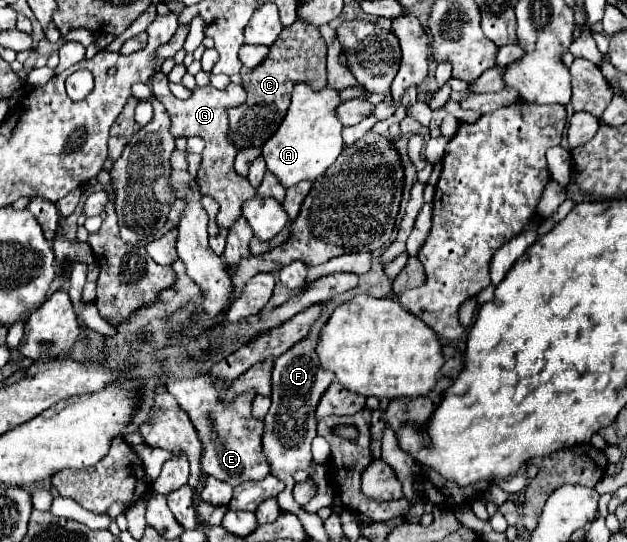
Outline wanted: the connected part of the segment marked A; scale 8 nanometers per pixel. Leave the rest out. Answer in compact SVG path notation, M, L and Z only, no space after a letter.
M297 84L293 88L287 116L283 118L277 132L263 146L263 158L267 162L267 168L283 182L285 188L295 186L301 180L319 178L337 160L339 152L343 150L343 124L335 112L339 104L339 90L331 86L315 90L309 84Z

